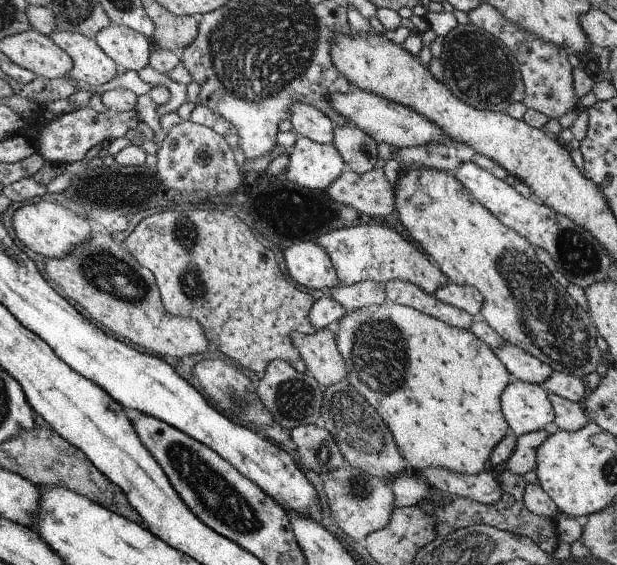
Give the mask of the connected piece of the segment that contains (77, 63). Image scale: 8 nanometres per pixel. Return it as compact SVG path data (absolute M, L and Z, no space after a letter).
M53 31L48 35L57 39L69 55L73 55L73 67L67 76L74 80L85 81L89 85L105 85L116 77L119 66L109 57L94 38L70 31Z

